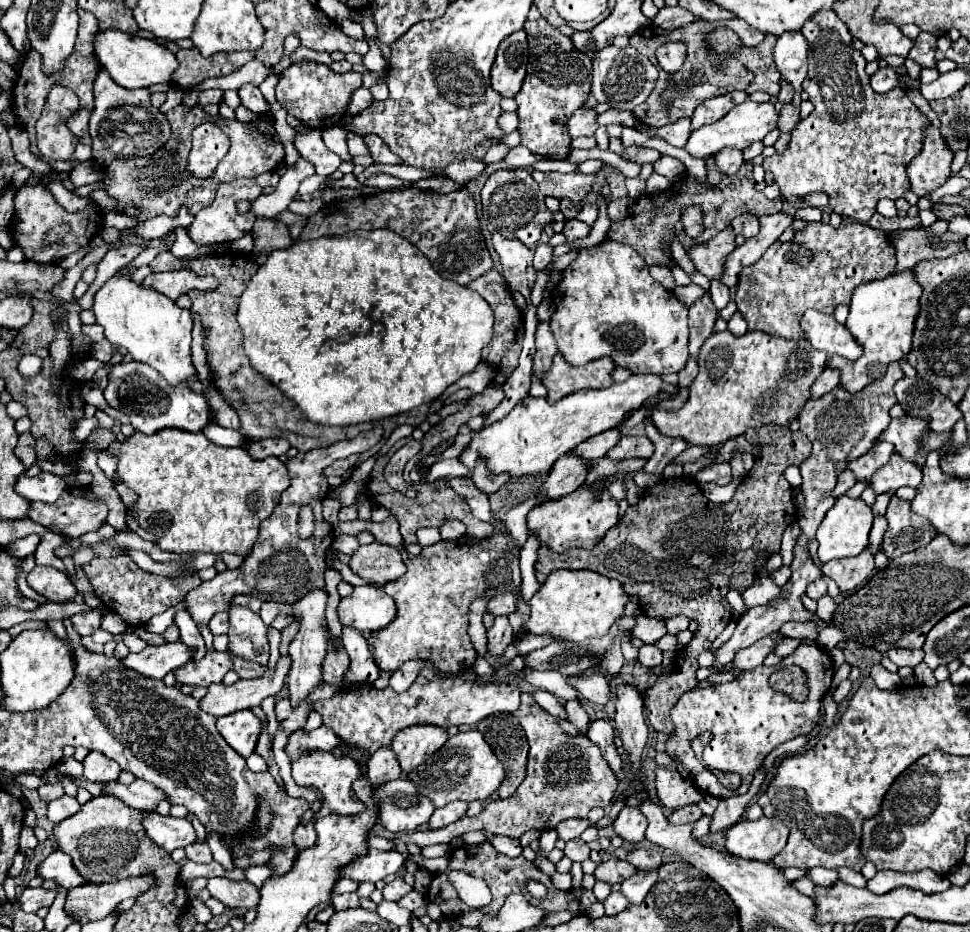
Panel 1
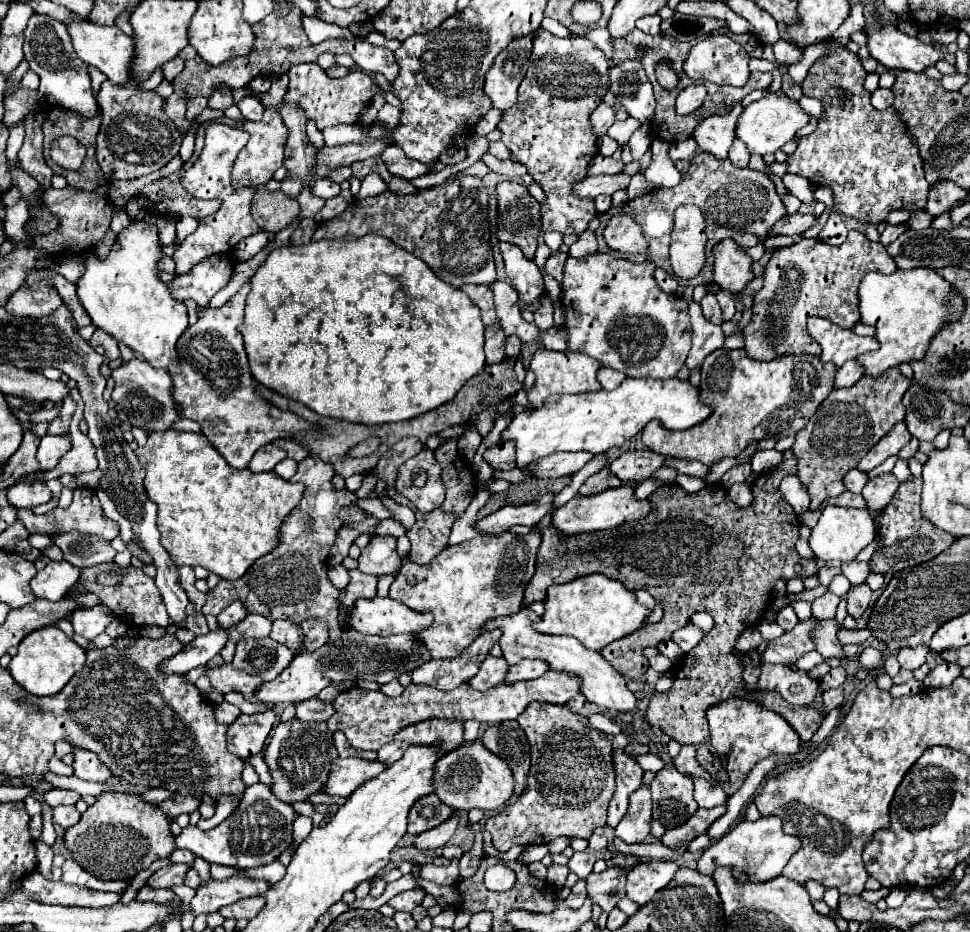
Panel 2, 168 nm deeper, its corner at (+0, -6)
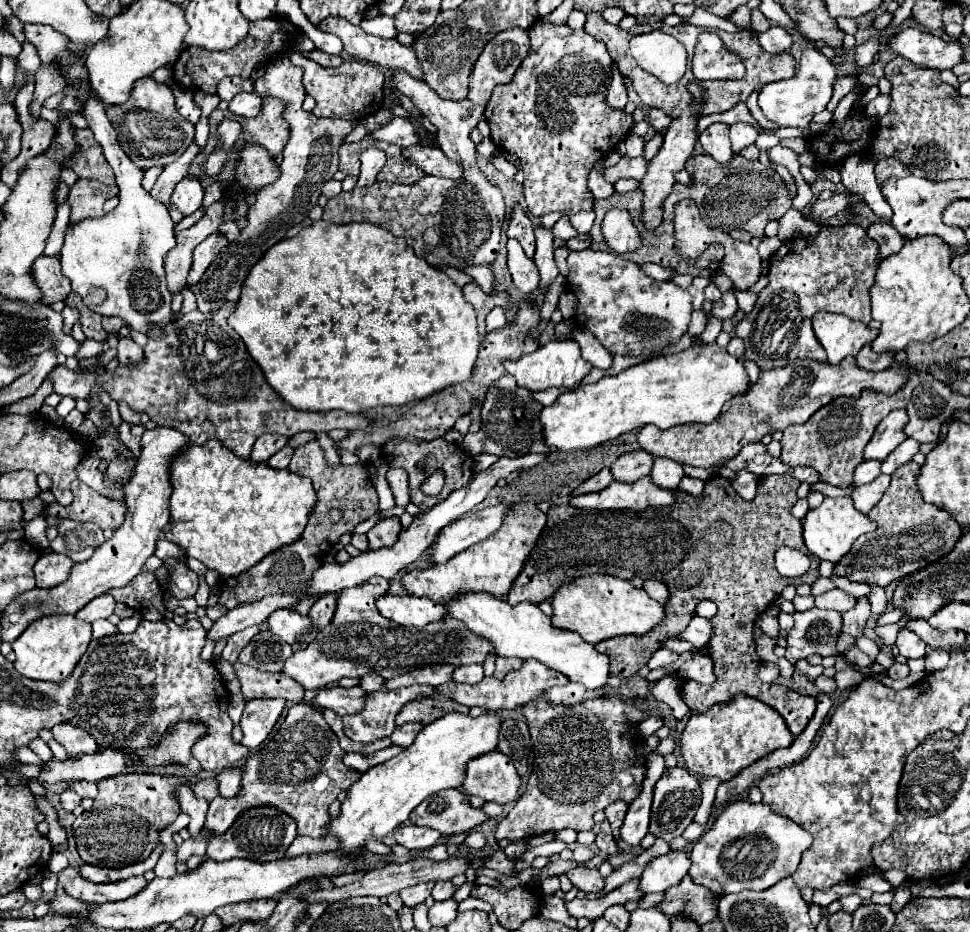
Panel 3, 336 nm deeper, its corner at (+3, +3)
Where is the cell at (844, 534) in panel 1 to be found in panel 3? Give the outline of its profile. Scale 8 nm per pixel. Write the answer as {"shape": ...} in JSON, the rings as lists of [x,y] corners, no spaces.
{"shape":[[[825,498],[821,502],[821,506],[809,510],[803,518],[803,538],[805,538],[809,552],[819,556],[821,560],[829,560],[833,564],[835,564],[835,560],[843,558],[849,552],[851,544],[861,534],[875,532],[875,528],[877,528],[877,524],[873,520],[869,520],[869,516],[859,514],[857,508],[853,506],[851,498]]]}

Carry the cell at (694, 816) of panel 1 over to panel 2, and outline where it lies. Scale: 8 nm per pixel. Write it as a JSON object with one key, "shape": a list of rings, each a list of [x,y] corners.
{"shape":[[[726,805],[722,807],[712,807],[712,809],[698,809],[686,823],[682,823],[680,827],[668,829],[662,835],[662,843],[676,849],[680,843],[688,843],[694,837],[698,837],[700,833],[708,831],[708,827],[714,823],[714,819],[718,819],[720,815],[724,815]]]}

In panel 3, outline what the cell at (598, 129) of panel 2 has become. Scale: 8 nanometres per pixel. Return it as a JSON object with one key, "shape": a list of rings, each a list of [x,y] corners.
{"shape":[[[613,64],[613,82],[607,92],[607,104],[613,104],[613,108],[625,108],[627,104],[627,86],[617,64]]]}

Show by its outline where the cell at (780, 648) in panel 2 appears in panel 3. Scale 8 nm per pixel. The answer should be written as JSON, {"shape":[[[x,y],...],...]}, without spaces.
{"shape":[[[811,608],[805,612],[795,612],[795,626],[787,636],[787,652],[785,658],[795,664],[809,654],[819,656],[833,656],[835,642],[839,638],[843,626],[843,614],[835,610],[821,610]]]}

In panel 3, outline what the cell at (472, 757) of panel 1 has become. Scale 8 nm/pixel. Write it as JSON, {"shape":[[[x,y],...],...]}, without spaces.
{"shape":[[[495,750],[487,756],[479,756],[479,760],[471,760],[461,790],[467,796],[479,796],[485,802],[507,804],[517,800],[519,786],[521,776],[513,762]]]}

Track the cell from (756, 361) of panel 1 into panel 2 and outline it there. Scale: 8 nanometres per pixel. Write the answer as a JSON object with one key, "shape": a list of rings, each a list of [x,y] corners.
{"shape":[[[720,347],[700,367],[700,399],[712,409],[710,417],[684,431],[664,429],[654,419],[644,427],[642,441],[660,455],[696,459],[704,465],[712,465],[722,457],[736,457],[754,439],[796,435],[832,391],[834,371],[836,365],[822,363],[816,355],[808,353],[756,361],[746,355],[746,349]]]}

